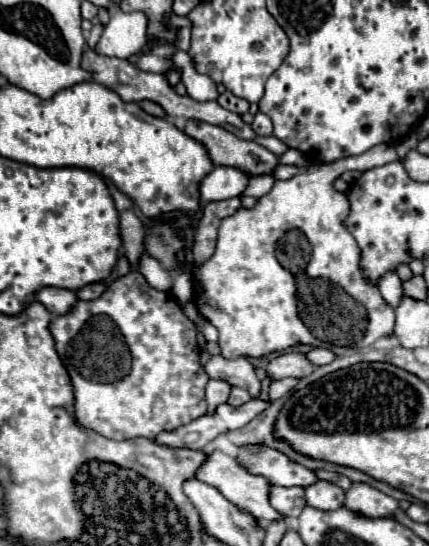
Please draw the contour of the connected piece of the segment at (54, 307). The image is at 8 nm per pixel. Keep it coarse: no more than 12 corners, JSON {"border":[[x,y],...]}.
{"border":[[42,288],[34,300],[62,316],[74,308],[74,290]]}

